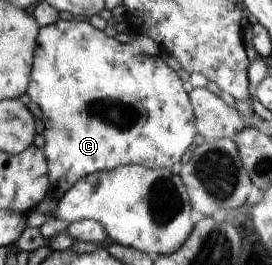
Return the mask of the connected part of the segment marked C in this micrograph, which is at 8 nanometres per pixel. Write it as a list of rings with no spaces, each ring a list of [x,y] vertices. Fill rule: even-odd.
[[[59,19],[39,29],[27,94],[42,110],[45,127],[42,151],[50,182],[48,197],[60,201],[79,179],[128,164],[170,170],[190,149],[197,131],[188,94],[182,88],[183,81],[160,55],[146,55],[138,43],[140,37],[133,37],[131,44],[118,42],[90,22]]]

